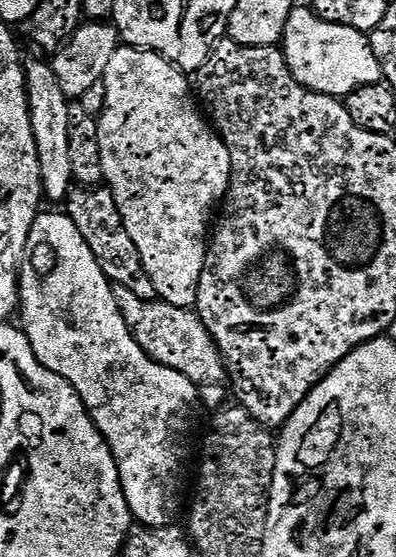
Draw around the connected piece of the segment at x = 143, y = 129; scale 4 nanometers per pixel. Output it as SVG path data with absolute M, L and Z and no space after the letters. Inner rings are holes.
M119 47L113 54L113 58L109 58L109 66L105 66L105 74L101 81L101 92L102 88L103 113L97 116L100 146L99 166L102 179L105 181L106 187L110 189L113 199L115 199L125 230L132 239L133 245L139 251L139 260L143 263L145 271L148 272L148 276L153 282L156 297L178 308L191 308L199 292L199 279L205 271L209 225L212 223L217 201L226 193L227 185L230 183L231 159L229 158L229 152L223 145L222 140L219 139L215 129L211 127L197 107L188 77L163 56L158 56L155 52L148 52L146 48Z

